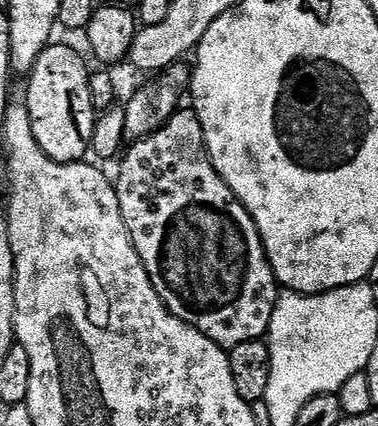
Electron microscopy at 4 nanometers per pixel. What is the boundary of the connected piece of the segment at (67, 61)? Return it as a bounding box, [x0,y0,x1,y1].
[24,43,96,164]

